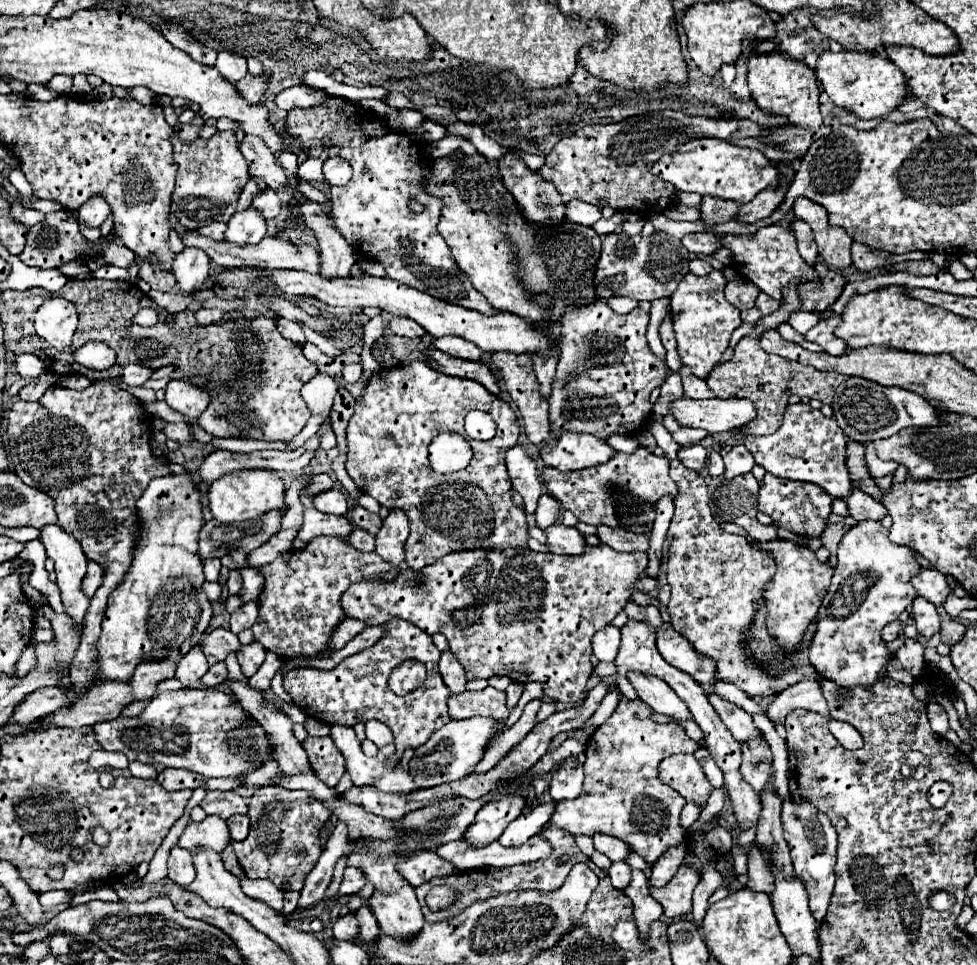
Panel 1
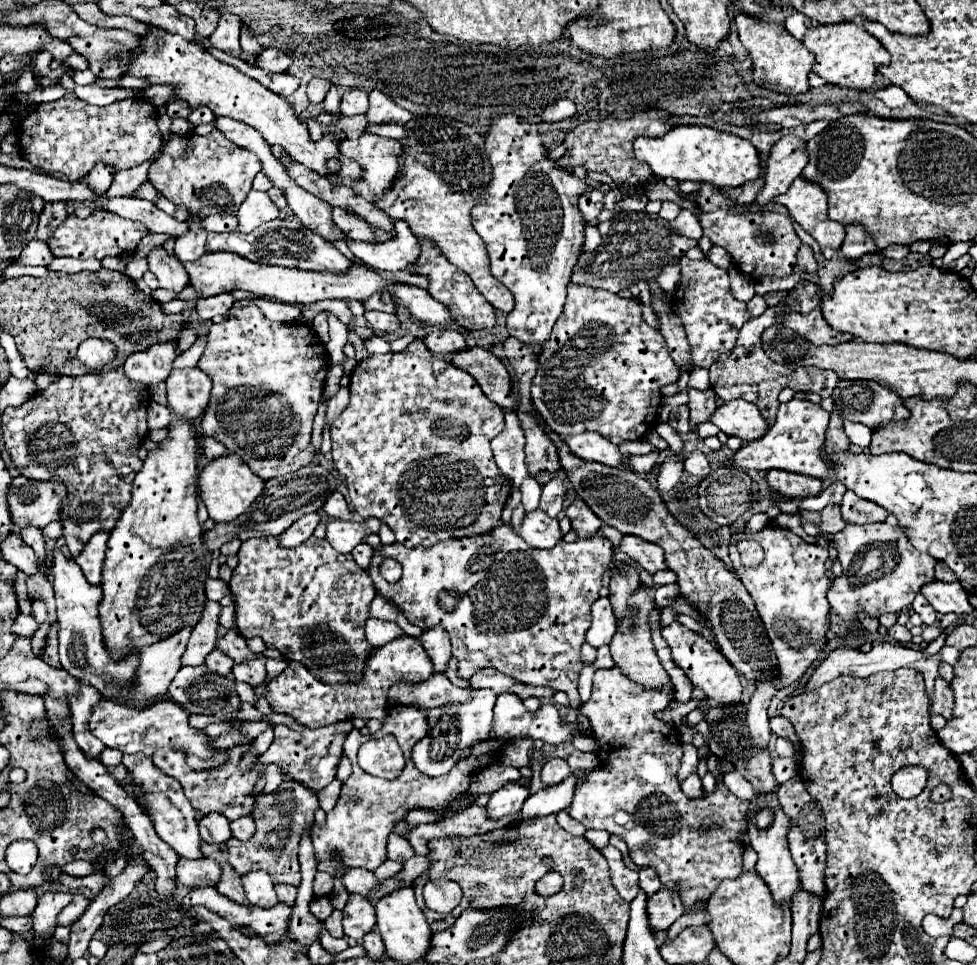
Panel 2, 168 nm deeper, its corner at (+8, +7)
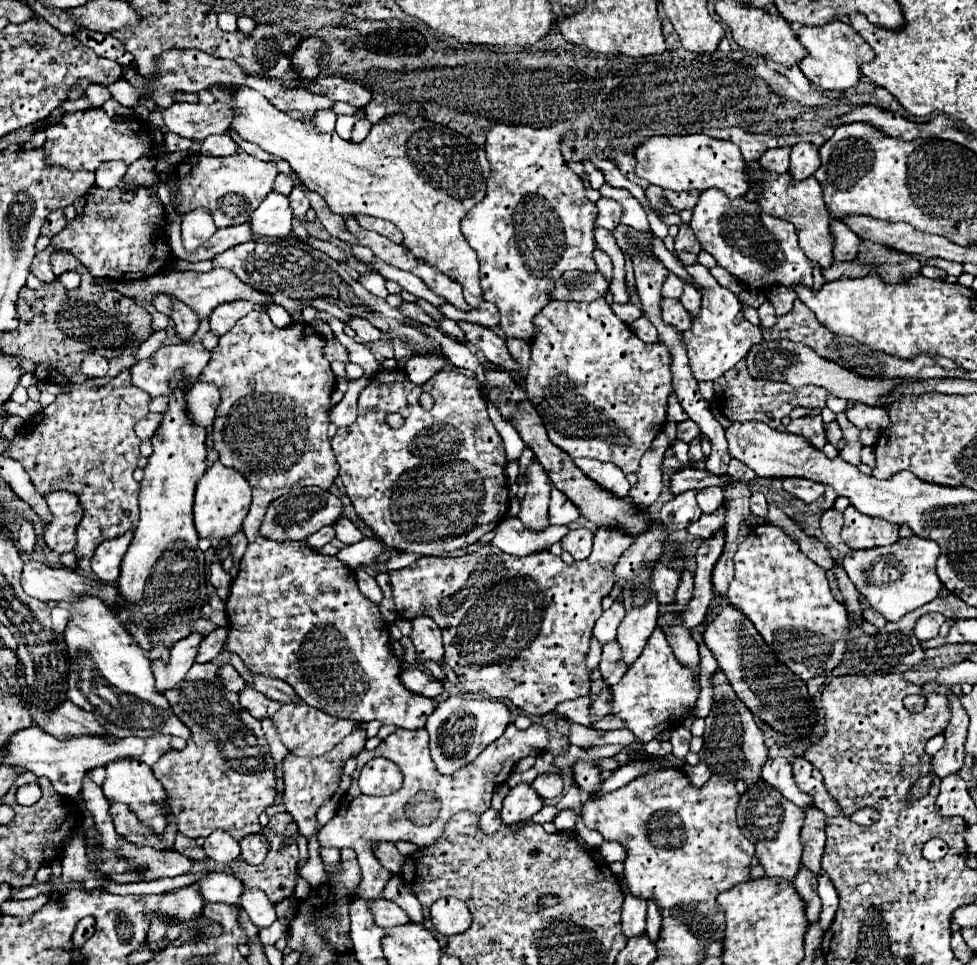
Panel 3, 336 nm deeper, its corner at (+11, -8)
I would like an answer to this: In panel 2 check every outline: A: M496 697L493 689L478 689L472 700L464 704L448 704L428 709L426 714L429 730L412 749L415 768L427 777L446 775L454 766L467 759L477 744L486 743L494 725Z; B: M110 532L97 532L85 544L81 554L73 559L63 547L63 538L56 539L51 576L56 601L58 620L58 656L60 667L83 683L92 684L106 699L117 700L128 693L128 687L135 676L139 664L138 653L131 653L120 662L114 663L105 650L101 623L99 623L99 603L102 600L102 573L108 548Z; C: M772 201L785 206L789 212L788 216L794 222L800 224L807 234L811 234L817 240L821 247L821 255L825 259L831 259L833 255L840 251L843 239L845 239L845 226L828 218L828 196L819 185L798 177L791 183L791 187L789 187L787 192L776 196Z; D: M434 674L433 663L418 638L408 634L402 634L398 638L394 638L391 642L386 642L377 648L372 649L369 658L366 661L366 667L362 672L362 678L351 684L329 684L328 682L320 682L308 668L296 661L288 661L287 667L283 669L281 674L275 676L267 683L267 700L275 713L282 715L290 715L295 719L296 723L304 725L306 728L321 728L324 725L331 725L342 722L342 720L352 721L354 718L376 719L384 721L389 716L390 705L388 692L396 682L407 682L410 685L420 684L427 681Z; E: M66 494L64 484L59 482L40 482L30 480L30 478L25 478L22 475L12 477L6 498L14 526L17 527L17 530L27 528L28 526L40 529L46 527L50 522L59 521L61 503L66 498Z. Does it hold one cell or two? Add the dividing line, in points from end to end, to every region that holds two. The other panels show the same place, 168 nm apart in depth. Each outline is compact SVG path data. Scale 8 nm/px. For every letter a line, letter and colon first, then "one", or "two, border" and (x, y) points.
A: one
B: two, border (75, 559), (82, 575), (90, 583), (99, 586)
C: one
D: one
E: one

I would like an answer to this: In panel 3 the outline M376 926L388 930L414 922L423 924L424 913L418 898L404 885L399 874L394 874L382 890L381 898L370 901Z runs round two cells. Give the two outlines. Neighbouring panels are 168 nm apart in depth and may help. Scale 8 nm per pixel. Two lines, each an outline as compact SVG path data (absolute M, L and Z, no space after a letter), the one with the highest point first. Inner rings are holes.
M394 874L389 879L386 887L382 890L381 898L393 901L399 907L402 907L411 922L423 924L424 913L422 911L422 905L418 902L418 898L410 892L410 889L404 885L399 874Z
M383 898L373 899L370 901L370 909L373 919L376 920L376 926L382 927L384 930L411 923L406 911L393 901Z

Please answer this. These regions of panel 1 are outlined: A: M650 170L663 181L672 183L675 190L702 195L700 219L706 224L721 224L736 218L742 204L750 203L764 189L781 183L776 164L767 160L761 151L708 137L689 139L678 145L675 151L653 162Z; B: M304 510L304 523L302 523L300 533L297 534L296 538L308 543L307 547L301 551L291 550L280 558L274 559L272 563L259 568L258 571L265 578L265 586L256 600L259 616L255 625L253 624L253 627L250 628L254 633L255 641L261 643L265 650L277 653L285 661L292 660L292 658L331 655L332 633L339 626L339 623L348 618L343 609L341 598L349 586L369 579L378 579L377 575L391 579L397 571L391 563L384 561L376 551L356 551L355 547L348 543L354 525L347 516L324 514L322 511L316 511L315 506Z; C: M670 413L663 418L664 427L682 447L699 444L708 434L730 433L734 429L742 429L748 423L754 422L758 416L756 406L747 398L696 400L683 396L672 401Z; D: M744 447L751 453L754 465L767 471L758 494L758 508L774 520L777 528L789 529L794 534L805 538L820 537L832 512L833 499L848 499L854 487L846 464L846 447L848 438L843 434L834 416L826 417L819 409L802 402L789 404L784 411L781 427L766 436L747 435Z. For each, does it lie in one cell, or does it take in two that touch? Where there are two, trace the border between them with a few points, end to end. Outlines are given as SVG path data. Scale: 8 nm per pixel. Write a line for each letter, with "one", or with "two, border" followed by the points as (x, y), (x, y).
A: two, border (702, 196), (710, 194), (715, 197), (729, 198), (741, 204)
B: two, border (307, 542), (321, 535), (335, 536), (347, 542)
C: two, border (672, 413), (681, 424), (703, 429), (707, 434)
D: two, border (767, 473), (770, 472), (783, 478), (818, 484), (833, 498)

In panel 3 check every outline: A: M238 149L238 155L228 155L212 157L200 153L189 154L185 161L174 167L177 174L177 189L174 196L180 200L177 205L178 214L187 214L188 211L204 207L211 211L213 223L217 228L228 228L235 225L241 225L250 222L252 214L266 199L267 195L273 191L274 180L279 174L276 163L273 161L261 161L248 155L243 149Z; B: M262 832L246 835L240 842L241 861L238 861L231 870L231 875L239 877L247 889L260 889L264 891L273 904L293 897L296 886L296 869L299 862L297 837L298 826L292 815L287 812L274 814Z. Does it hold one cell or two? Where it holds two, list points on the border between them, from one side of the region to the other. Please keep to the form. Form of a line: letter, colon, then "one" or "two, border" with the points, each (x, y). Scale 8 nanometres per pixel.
A: one
B: two, border (261, 832), (268, 844), (268, 850), (263, 860), (259, 864), (249, 864), (242, 860)

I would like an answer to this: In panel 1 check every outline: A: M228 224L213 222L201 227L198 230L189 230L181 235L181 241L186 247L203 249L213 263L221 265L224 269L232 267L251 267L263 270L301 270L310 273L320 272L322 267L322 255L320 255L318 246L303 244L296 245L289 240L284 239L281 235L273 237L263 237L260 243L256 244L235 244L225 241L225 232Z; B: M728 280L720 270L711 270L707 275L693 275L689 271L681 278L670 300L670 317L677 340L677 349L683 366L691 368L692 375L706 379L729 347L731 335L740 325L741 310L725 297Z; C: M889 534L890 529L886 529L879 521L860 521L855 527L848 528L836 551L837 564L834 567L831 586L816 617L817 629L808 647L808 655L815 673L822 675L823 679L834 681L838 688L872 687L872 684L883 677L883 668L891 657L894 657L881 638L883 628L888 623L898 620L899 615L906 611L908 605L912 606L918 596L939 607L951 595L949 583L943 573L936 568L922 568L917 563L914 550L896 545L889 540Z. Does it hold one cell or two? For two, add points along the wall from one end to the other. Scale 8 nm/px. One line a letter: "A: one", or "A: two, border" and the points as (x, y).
A: two, border (198, 230), (199, 233), (215, 240), (223, 240)
B: one
C: two, border (922, 568), (910, 581), (918, 595)

